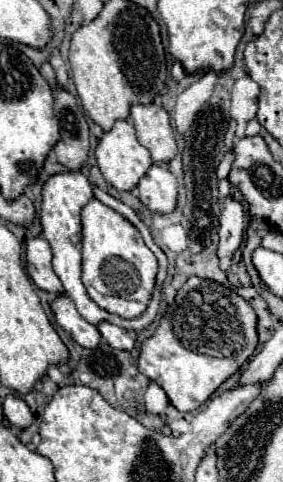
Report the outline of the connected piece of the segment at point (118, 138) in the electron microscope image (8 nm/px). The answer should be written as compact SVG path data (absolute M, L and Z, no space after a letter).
M118 120L112 130L104 132L98 140L94 154L96 154L96 162L98 162L102 176L116 190L132 190L138 184L138 180L146 174L146 170L152 166L150 152L138 142L136 130L128 120Z

